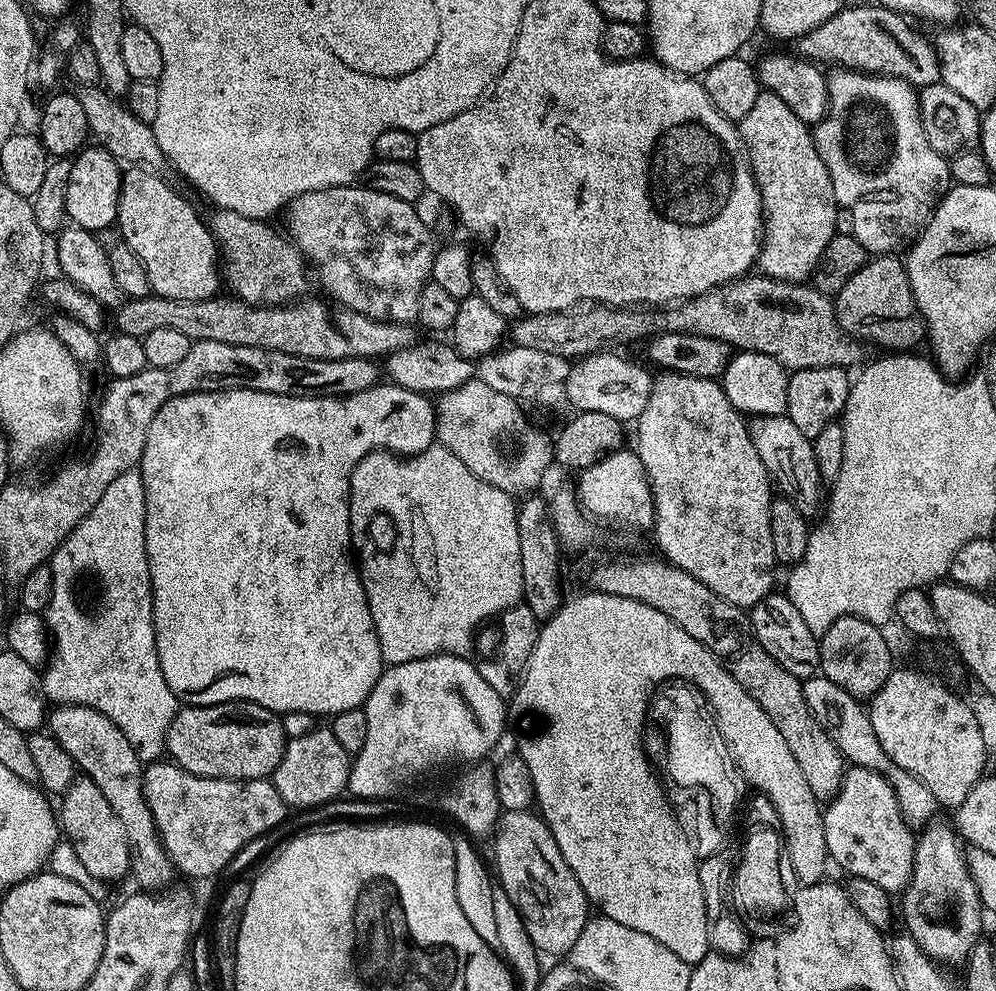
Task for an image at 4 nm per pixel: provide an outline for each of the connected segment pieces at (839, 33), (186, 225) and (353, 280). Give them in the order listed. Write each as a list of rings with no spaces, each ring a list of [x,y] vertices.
[[[845,6],[841,12],[834,14],[822,26],[810,30],[810,34],[800,37],[795,41],[794,48],[805,60],[836,64],[840,68],[850,68],[854,72],[868,72],[871,76],[893,76],[899,80],[915,86],[917,89],[924,88],[928,84],[941,83],[940,59],[936,57],[936,49],[933,41],[928,40],[920,32],[915,32],[899,12],[891,12],[888,8],[873,6],[873,8],[852,8]]]
[[[132,166],[123,173],[120,182],[120,204],[115,227],[120,228],[119,239],[146,266],[146,278],[157,296],[175,300],[210,300],[217,295],[216,287],[222,284],[222,272],[218,267],[216,239],[212,237],[209,225],[200,221],[196,208],[184,196],[179,196],[155,171]]]
[[[349,186],[347,188],[323,188],[313,192],[304,192],[298,198],[294,198],[292,203],[287,205],[288,228],[292,231],[290,235],[291,243],[295,244],[300,250],[301,256],[305,261],[310,262],[311,267],[320,275],[320,284],[337,300],[337,305],[349,308],[352,312],[366,314],[375,320],[389,320],[395,324],[412,324],[418,314],[418,298],[422,298],[422,290],[430,283],[432,275],[432,263],[436,257],[437,245],[432,245],[432,232],[428,229],[428,224],[416,213],[416,204],[402,202],[402,198],[393,198],[391,194],[382,194],[370,186]]]

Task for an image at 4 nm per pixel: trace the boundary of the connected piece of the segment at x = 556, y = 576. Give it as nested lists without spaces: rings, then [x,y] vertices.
[[[540,494],[525,495],[519,501],[516,517],[518,518],[518,547],[522,554],[522,582],[524,583],[522,600],[530,606],[530,610],[534,610],[536,619],[543,622],[549,620],[566,599],[566,593],[560,589],[562,545],[556,536],[552,509],[545,497],[543,500]]]

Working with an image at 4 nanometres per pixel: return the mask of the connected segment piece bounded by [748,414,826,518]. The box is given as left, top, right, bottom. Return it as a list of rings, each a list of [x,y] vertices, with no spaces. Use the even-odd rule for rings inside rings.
[[[786,414],[753,416],[748,420],[748,433],[754,442],[754,450],[758,450],[758,458],[762,458],[762,466],[766,466],[775,487],[779,491],[781,488],[784,491],[781,493],[793,500],[804,516],[819,517],[826,500],[826,481],[820,476],[810,437],[802,434],[802,430],[798,430],[798,426],[794,426],[794,422],[790,422]]]

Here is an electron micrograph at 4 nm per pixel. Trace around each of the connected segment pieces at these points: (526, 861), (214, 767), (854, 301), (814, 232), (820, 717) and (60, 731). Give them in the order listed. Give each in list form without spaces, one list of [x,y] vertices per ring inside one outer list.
[[[532,810],[504,812],[496,825],[494,839],[494,872],[499,887],[519,908],[536,951],[549,952],[552,956],[571,953],[578,934],[582,934],[590,918],[590,905],[582,886],[578,886],[578,878],[574,878],[574,870],[566,866],[566,858],[562,858],[562,850],[558,850],[558,842],[554,842],[554,834],[543,816]]]
[[[248,700],[231,704],[197,704],[177,711],[166,733],[171,763],[195,776],[219,780],[271,777],[284,753],[286,737],[277,713]]]
[[[880,254],[869,259],[868,263],[863,264],[858,270],[858,274],[854,274],[854,278],[850,278],[850,282],[846,282],[846,286],[842,286],[842,290],[836,293],[834,303],[840,327],[849,336],[861,342],[867,342],[869,345],[870,343],[877,344],[878,347],[884,348],[880,350],[910,350],[913,349],[910,347],[918,343],[920,339],[922,341],[925,339],[924,315],[918,310],[914,290],[910,290],[908,269],[899,255]]]
[[[761,90],[758,94],[758,99],[756,99],[753,108],[750,110],[750,114],[746,114],[746,118],[739,121],[738,127],[746,147],[748,160],[752,163],[752,172],[756,175],[756,184],[760,187],[760,196],[764,199],[764,214],[766,219],[758,257],[759,271],[765,276],[773,276],[775,280],[788,280],[791,284],[807,281],[812,273],[815,272],[818,262],[822,258],[822,250],[838,232],[838,228],[836,228],[838,205],[836,203],[836,195],[834,194],[834,182],[830,180],[830,170],[826,170],[826,162],[822,162],[822,158],[818,154],[816,143],[812,137],[812,128],[804,124],[802,118],[798,118],[798,114],[794,114],[794,110],[790,110],[790,106],[786,106],[786,102],[782,102],[782,98],[778,98],[778,94],[767,90]]]
[[[815,676],[802,682],[803,697],[806,698],[807,708],[815,718],[828,731],[828,736],[838,746],[845,759],[853,767],[872,769],[882,773],[890,782],[891,788],[898,798],[900,809],[908,824],[914,828],[923,827],[929,823],[939,809],[939,804],[926,786],[916,775],[902,769],[886,754],[878,736],[874,733],[874,726],[870,723],[867,707],[859,697],[851,695],[849,691],[842,690],[836,683],[830,682],[823,676]]]
[[[61,703],[47,713],[46,728],[56,741],[70,754],[73,765],[83,775],[89,776],[96,783],[98,790],[106,794],[106,802],[114,810],[118,822],[126,830],[126,846],[132,855],[131,875],[136,875],[136,880],[141,889],[160,890],[173,883],[174,869],[172,861],[164,853],[160,836],[156,833],[156,824],[148,804],[144,800],[144,781],[142,779],[141,757],[134,750],[134,746],[122,734],[118,726],[106,714],[92,704]]]

